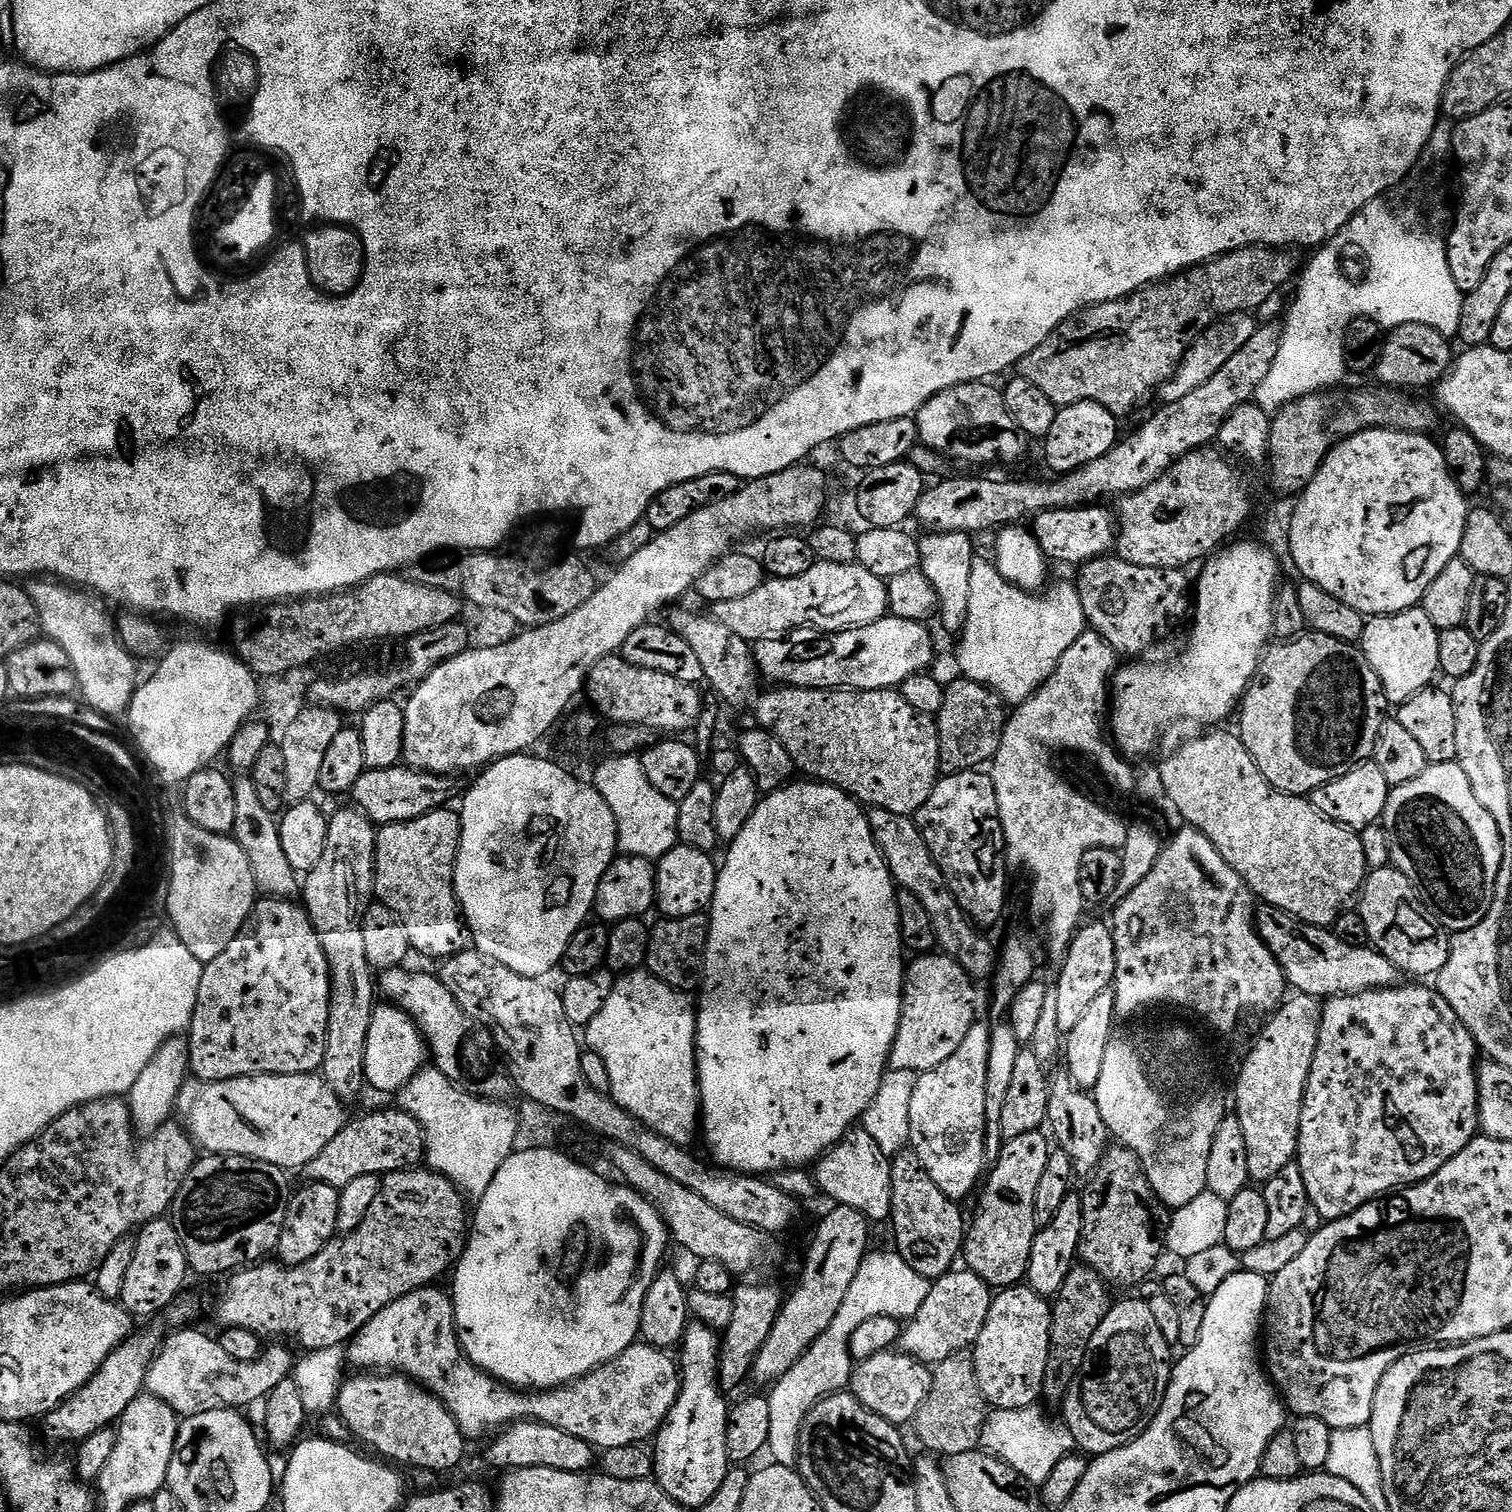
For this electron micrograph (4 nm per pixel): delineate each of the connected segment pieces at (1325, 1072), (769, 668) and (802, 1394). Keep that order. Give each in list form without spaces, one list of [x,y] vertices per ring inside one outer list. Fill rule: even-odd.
[[[1393,986],[1390,988],[1374,988],[1370,992],[1353,992],[1342,996],[1331,997],[1323,1005],[1320,1014],[1320,1033],[1318,1034],[1318,1044],[1314,1050],[1314,1058],[1310,1066],[1310,1074],[1306,1082],[1306,1090],[1304,1091],[1304,1101],[1302,1102],[1302,1118],[1300,1119],[1300,1133],[1298,1134],[1298,1146],[1296,1147],[1295,1163],[1300,1165],[1300,1173],[1302,1174],[1302,1182],[1306,1182],[1306,1194],[1308,1195],[1308,1203],[1317,1208],[1324,1222],[1329,1220],[1341,1220],[1344,1216],[1354,1214],[1363,1206],[1363,1204],[1371,1204],[1377,1198],[1383,1197],[1385,1194],[1395,1193],[1401,1188],[1409,1187],[1413,1184],[1421,1184],[1423,1180],[1428,1180],[1438,1170],[1442,1170],[1442,1166],[1446,1166],[1446,1162],[1450,1162],[1450,1158],[1454,1158],[1459,1154],[1471,1140],[1476,1139],[1481,1131],[1480,1126],[1480,1081],[1478,1079],[1478,1045],[1476,1039],[1470,1034],[1470,1030],[1466,1030],[1466,1026],[1458,1018],[1458,1014],[1454,1014],[1454,1010],[1446,1002],[1446,998],[1442,998],[1435,987],[1428,988],[1400,988],[1401,986]]]
[[[891,614],[884,617],[884,619],[867,624],[861,628],[846,628],[842,632],[826,632],[819,630],[796,630],[791,634],[785,635],[783,638],[775,640],[762,640],[755,645],[754,648],[754,664],[760,667],[760,672],[768,680],[773,680],[773,685],[787,686],[790,688],[827,688],[829,690],[859,690],[865,692],[866,690],[874,690],[875,688],[890,688],[895,689],[906,678],[910,678],[910,674],[915,672],[923,672],[931,669],[932,664],[932,636],[927,632],[925,625],[919,620],[903,620]]]
[[[829,1328],[821,1334],[800,1361],[791,1370],[771,1385],[772,1393],[767,1393],[770,1406],[770,1432],[767,1451],[772,1451],[771,1459],[778,1464],[789,1466],[797,1463],[800,1454],[800,1431],[808,1412],[819,1404],[825,1396],[843,1392],[851,1385],[854,1361],[851,1354],[852,1338]]]

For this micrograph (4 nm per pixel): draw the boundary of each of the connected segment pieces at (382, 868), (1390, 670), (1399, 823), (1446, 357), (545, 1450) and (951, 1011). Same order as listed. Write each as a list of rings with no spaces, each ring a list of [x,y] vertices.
[[[448,806],[436,808],[413,820],[385,824],[377,831],[375,899],[400,916],[409,934],[411,947],[424,956],[451,958],[469,947],[470,936],[462,919],[460,901],[456,898],[456,856],[459,852],[460,814]]]
[[[1423,607],[1407,608],[1392,616],[1373,616],[1364,625],[1364,633],[1359,643],[1364,657],[1374,666],[1374,674],[1382,682],[1389,705],[1399,706],[1414,694],[1429,687],[1440,672],[1438,662],[1438,638],[1440,629],[1426,618]]]
[[[1459,763],[1429,764],[1414,782],[1392,788],[1388,793],[1388,805],[1382,817],[1382,825],[1388,833],[1391,863],[1416,887],[1420,899],[1432,910],[1432,915],[1449,933],[1468,932],[1490,910],[1496,893],[1498,874],[1504,857],[1504,843],[1498,830],[1498,822],[1478,802],[1470,786],[1470,778],[1460,769]]]
[[[1407,324],[1401,328],[1393,328],[1387,333],[1380,360],[1376,363],[1375,375],[1380,375],[1381,385],[1397,390],[1416,390],[1412,388],[1428,388],[1439,385],[1450,372],[1454,364],[1454,352],[1449,337],[1438,334],[1430,326]]]
[[[535,1422],[517,1423],[499,1435],[492,1443],[487,1445],[487,1447],[489,1446],[488,1460],[494,1467],[500,1468],[499,1470],[549,1468],[563,1472],[592,1472],[595,1464],[596,1467],[598,1464],[597,1449],[593,1448],[590,1442],[586,1442],[582,1438],[574,1438],[574,1434],[566,1434],[554,1426]]]
[[[920,954],[907,965],[904,973],[904,996],[900,1007],[900,1025],[892,1043],[892,1068],[914,1070],[917,1074],[929,1072],[966,1039],[966,1034],[978,1022],[976,1016],[976,988],[971,976],[959,959],[947,954]]]

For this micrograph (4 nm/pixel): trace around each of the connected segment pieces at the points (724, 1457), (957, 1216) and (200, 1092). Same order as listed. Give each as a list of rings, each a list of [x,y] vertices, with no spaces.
[[[689,1323],[684,1332],[683,1348],[680,1393],[676,1396],[676,1405],[669,1410],[667,1420],[654,1437],[654,1479],[661,1490],[685,1510],[700,1510],[714,1498],[714,1494],[718,1494],[730,1467],[726,1444],[730,1404],[719,1396],[721,1393],[714,1379],[717,1333],[703,1324]]]
[[[905,1150],[892,1160],[892,1215],[890,1225],[896,1235],[895,1251],[922,1278],[937,1281],[953,1271],[955,1260],[961,1259],[966,1235],[966,1216],[960,1213],[961,1205],[952,1200],[926,1174],[916,1153]]]
[[[290,1074],[289,1076],[243,1076],[242,1078],[234,1078],[233,1080],[219,1080],[213,1084],[200,1082],[195,1085],[185,1087],[182,1093],[182,1108],[184,1104],[184,1120],[183,1125],[190,1131],[195,1143],[201,1149],[207,1150],[212,1154],[221,1156],[245,1156],[251,1160],[258,1162],[270,1162],[270,1166],[278,1166],[285,1170],[302,1170],[314,1158],[318,1158],[318,1154],[322,1154],[322,1150],[326,1150],[326,1146],[330,1142],[330,1138],[334,1138],[344,1129],[346,1117],[344,1117],[345,1101],[337,1096],[336,1091],[324,1081],[323,1075],[320,1074]]]

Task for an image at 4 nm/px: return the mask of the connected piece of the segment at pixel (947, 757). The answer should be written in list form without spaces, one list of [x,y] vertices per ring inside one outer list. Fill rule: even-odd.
[[[959,679],[945,687],[942,710],[934,717],[938,730],[940,770],[946,776],[980,770],[991,762],[996,757],[1006,719],[1006,712],[1000,709],[1002,701],[995,692],[973,680]]]

